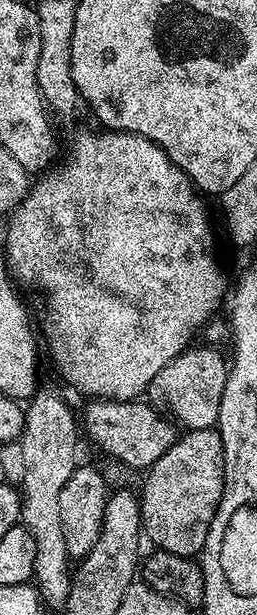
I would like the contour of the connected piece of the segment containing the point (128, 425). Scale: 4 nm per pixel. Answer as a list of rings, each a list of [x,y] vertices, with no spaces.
[[[92,398],[88,403],[91,404],[84,409],[83,417],[81,413],[81,427],[86,438],[88,435],[105,454],[129,467],[150,468],[176,441],[176,424],[162,411],[152,407],[150,402]]]

